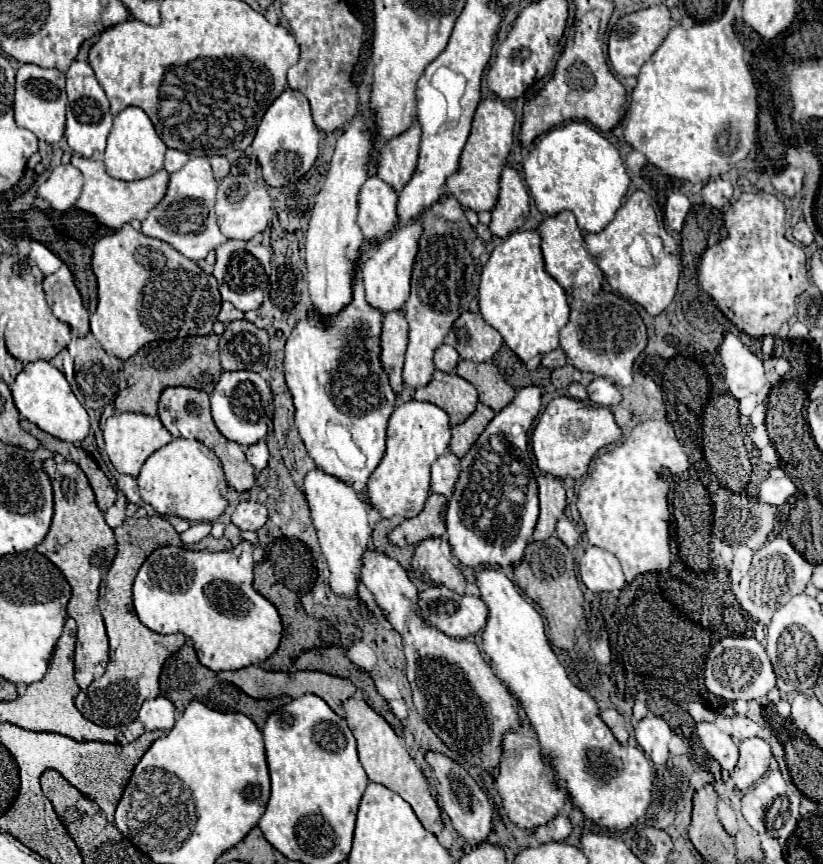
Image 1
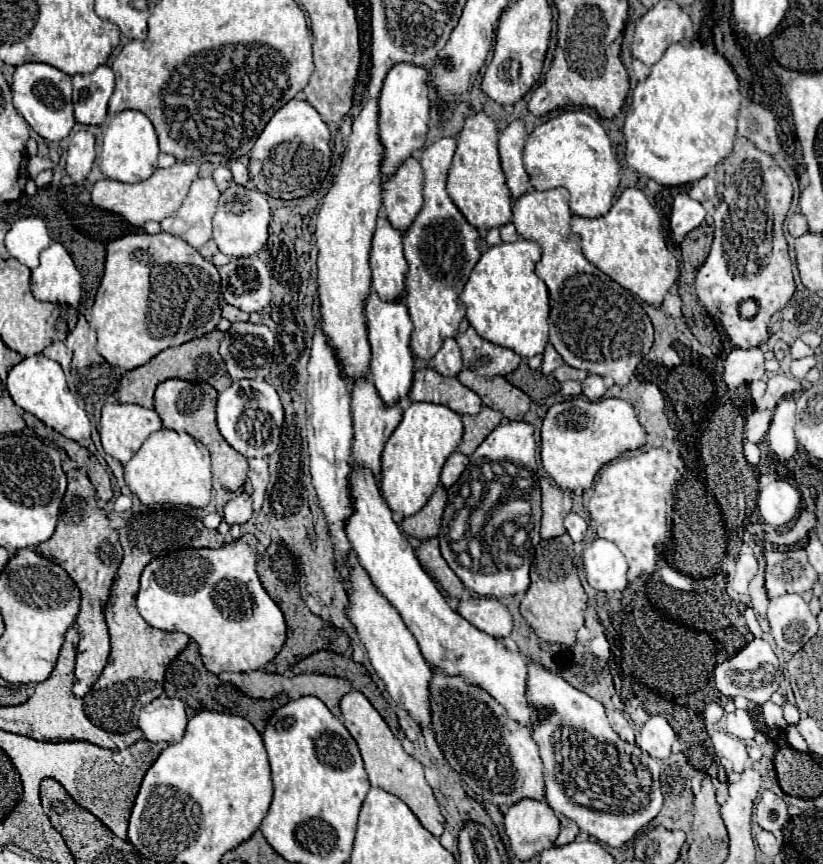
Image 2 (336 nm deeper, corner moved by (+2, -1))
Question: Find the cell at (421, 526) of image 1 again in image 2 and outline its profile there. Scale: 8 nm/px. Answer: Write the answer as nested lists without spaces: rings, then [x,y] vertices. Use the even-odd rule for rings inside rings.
[[[438,485],[430,501],[416,515],[406,517],[402,521],[402,531],[420,541],[436,537],[440,531],[440,519],[442,519],[444,507],[446,507],[446,489]]]

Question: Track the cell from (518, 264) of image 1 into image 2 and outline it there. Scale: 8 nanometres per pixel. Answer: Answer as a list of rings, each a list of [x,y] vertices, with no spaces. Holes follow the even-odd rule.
[[[526,239],[494,245],[482,253],[460,293],[466,305],[466,319],[478,335],[490,343],[512,349],[524,359],[544,353],[548,343],[548,289],[534,273],[540,255],[540,245]]]

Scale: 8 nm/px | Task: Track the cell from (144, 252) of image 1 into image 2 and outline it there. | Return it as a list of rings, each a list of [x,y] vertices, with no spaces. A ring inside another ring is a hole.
[[[132,233],[114,239],[106,245],[106,269],[90,315],[98,335],[96,349],[112,367],[136,369],[160,351],[216,329],[222,305],[216,267],[184,239],[170,233]]]

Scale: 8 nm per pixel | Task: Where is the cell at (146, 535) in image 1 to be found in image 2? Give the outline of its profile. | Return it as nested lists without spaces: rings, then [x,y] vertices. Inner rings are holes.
[[[180,507],[148,509],[134,515],[124,527],[118,529],[120,543],[124,549],[124,559],[118,569],[118,577],[112,587],[112,595],[106,603],[106,623],[110,629],[112,653],[92,687],[92,695],[84,697],[86,717],[112,733],[128,733],[136,727],[140,709],[164,693],[164,673],[168,663],[188,645],[190,637],[184,633],[168,633],[152,629],[136,609],[136,593],[140,587],[140,575],[144,567],[158,555],[166,555],[176,549],[186,547],[210,547],[218,549],[224,545],[224,537],[216,529],[206,529],[198,517],[192,517]]]

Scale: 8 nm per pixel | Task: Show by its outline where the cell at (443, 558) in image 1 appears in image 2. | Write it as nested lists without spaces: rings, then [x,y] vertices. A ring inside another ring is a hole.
[[[426,539],[426,541],[422,541],[422,545],[416,551],[416,555],[418,555],[418,561],[422,563],[422,567],[432,575],[432,579],[436,583],[440,583],[440,587],[446,591],[448,597],[462,597],[464,585],[456,577],[456,573],[448,567],[448,563],[444,561],[444,557],[440,555],[438,539]]]

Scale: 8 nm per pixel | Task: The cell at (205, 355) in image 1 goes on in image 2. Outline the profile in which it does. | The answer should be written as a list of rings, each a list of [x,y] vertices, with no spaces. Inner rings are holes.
[[[214,329],[214,331],[210,331],[210,333],[206,333],[206,335],[198,337],[198,339],[182,343],[180,347],[164,349],[154,359],[150,359],[146,365],[136,367],[136,369],[128,371],[122,377],[120,387],[118,387],[118,399],[122,403],[136,403],[136,405],[142,405],[146,409],[154,409],[154,389],[156,389],[156,385],[166,381],[166,379],[174,379],[174,377],[186,379],[186,381],[206,381],[216,391],[224,391],[226,387],[230,387],[232,379],[230,379],[230,375],[226,371],[224,359],[218,353],[218,345],[220,345],[222,337],[224,337],[224,333]]]

